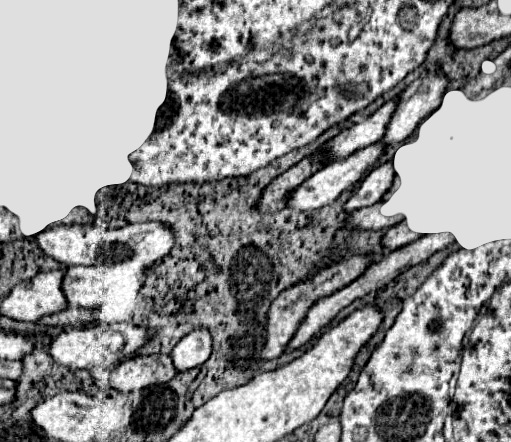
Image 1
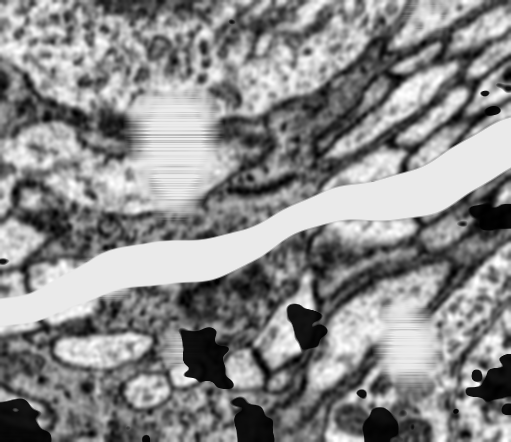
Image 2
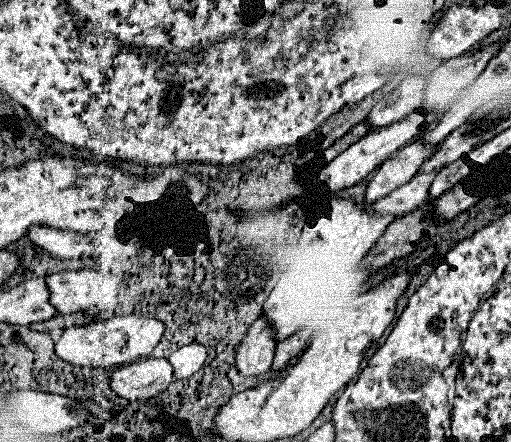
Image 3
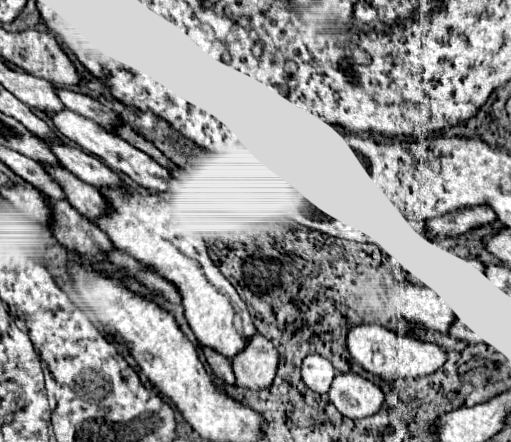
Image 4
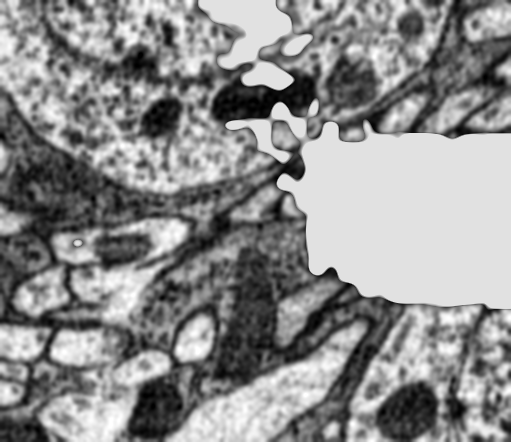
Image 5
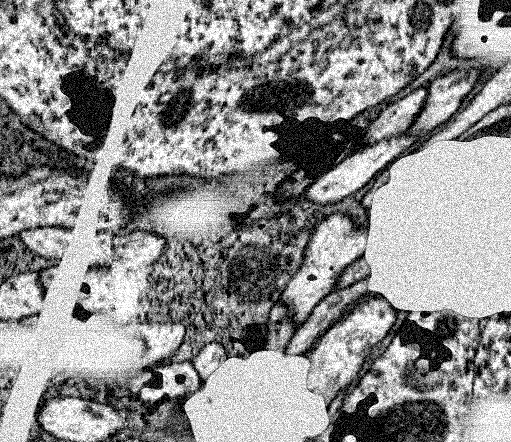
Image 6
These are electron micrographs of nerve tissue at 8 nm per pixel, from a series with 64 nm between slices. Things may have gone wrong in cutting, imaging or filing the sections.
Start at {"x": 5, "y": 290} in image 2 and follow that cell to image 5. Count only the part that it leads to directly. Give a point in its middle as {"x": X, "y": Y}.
{"x": 36, "y": 297}

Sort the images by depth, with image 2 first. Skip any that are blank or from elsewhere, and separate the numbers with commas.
2, 4, 3, 6, 1, 5

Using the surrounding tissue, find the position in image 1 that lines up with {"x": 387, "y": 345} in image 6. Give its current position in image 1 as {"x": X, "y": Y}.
{"x": 380, "y": 343}

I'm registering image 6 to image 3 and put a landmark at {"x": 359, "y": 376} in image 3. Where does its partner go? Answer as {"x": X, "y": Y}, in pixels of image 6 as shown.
{"x": 364, "y": 377}

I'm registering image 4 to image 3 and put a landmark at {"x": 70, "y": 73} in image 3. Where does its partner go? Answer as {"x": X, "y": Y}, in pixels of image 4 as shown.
{"x": 451, "y": 60}

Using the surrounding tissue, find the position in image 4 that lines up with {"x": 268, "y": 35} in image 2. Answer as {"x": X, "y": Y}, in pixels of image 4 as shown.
{"x": 251, "y": 33}

